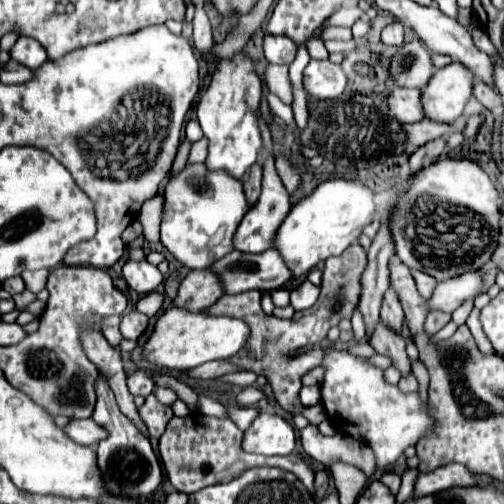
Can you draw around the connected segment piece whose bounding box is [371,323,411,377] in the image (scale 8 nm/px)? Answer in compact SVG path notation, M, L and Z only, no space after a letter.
M377 323L377 329L373 331L371 337L371 347L379 353L391 359L391 365L395 369L401 371L403 377L411 375L411 361L405 353L405 341L401 335L397 333L389 333L389 329L385 329L385 325Z

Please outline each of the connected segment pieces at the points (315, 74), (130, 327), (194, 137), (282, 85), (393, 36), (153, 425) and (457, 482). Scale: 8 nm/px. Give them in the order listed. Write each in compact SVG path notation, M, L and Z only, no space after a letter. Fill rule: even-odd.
M309 61L303 71L303 87L309 95L317 99L333 99L339 97L345 89L347 75L343 73L341 65L331 61Z
M133 309L133 311L129 311L129 313L125 313L125 315L121 317L121 335L123 335L125 339L137 341L139 335L147 329L147 323L149 323L147 315L143 315L143 313L139 313L137 309Z
M189 119L189 123L185 125L185 137L193 143L203 137L203 131L201 131L201 125L199 125L197 119Z
M269 65L267 73L265 73L265 83L273 95L277 95L283 103L291 105L293 97L291 97L291 85L289 85L287 71L289 71L289 67L285 67L285 65Z
M395 21L395 23L389 23L385 29L383 29L383 33L381 33L381 41L385 43L385 45L397 45L397 47L401 47L403 45L403 25L399 23L399 21Z
M153 393L147 397L145 405L139 409L139 415L141 415L141 419L145 421L145 425L147 425L147 429L149 429L149 435L151 435L153 439L159 439L159 437L161 437L161 433L165 431L167 421L173 417L171 407L159 403Z
M449 463L443 467L437 467L435 471L421 473L415 483L415 495L431 495L449 487L475 487L479 481L475 479L475 473L471 473L461 463Z

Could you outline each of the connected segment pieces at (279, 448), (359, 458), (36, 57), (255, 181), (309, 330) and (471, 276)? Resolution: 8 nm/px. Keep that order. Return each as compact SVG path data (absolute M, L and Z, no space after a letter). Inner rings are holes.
M259 413L251 427L243 433L241 449L257 455L289 455L295 449L293 425L281 415Z
M309 425L301 431L301 443L305 453L313 457L315 461L323 463L325 467L331 465L333 461L343 461L343 463L365 469L367 477L371 477L377 469L373 451L349 435L335 433L327 437L315 425Z
M19 37L19 41L11 49L11 57L15 61L19 61L21 65L29 67L31 71L41 67L47 61L47 53L45 53L43 45L33 37Z
M255 163L247 175L247 179L243 179L243 189L245 189L245 195L249 199L251 205L257 203L257 197L261 193L261 165Z
M357 243L349 245L341 255L329 257L325 261L321 295L319 295L317 303L311 309L297 311L293 319L277 319L273 315L265 315L261 309L262 293L260 291L223 295L215 305L205 309L205 313L209 313L209 315L229 315L229 317L241 319L249 325L249 337L245 341L245 347L241 349L241 353L235 353L227 361L235 363L243 371L253 371L257 375L269 377L271 387L273 387L273 397L277 399L281 409L287 411L289 415L299 415L305 409L305 405L301 405L301 401L299 401L299 391L303 387L301 385L301 377L303 377L301 357L305 357L305 353L295 355L295 351L301 347L321 343L325 339L327 331L331 329L331 325L339 325L341 319L351 319L351 315L359 303L361 273L365 269L365 265L367 265L367 253ZM293 357L297 357L299 367L293 367Z
M481 267L477 271L467 271L467 273L449 277L445 281L439 281L433 289L433 295L427 299L427 309L453 313L467 299L473 299L481 293L483 273L485 273L485 267Z

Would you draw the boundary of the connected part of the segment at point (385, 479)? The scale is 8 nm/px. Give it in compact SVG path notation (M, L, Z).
M391 471L387 472L388 473L383 474L380 481L386 485L394 495L396 495L401 485L401 477Z

